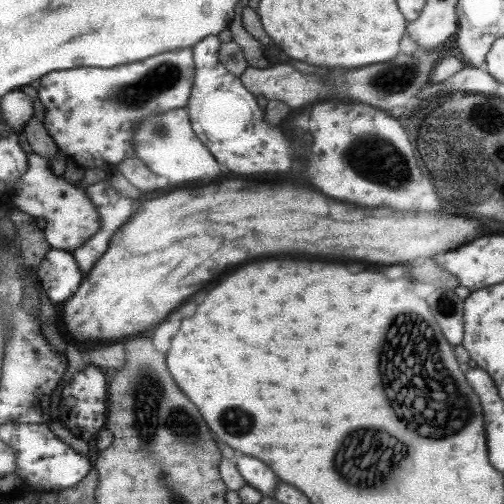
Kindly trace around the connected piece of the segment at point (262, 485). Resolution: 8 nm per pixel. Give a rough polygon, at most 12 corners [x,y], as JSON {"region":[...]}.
{"region":[[248,456],[235,463],[248,485],[274,497],[278,476]]}

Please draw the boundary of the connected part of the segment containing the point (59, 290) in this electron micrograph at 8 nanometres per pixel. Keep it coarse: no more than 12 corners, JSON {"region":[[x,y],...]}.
{"region":[[52,248],[38,268],[57,305],[75,297],[84,276],[75,255]]}

